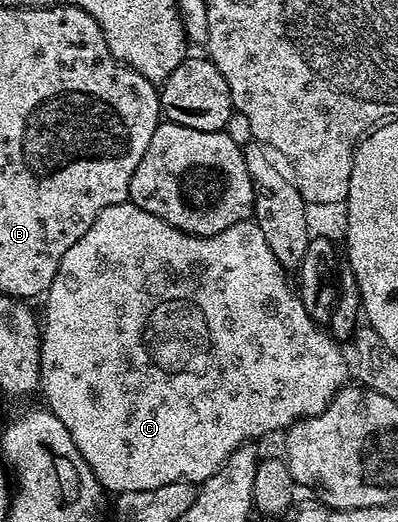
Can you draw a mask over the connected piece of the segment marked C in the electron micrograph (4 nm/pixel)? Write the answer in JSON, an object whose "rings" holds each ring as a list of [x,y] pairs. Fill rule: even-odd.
{"rings":[[[130,200],[99,211],[95,223],[91,223],[91,227],[87,227],[87,231],[83,231],[83,239],[79,239],[79,243],[67,247],[63,259],[59,259],[59,267],[55,271],[55,279],[51,283],[49,292],[44,294],[43,297],[43,302],[45,301],[45,317],[43,313],[39,393],[40,396],[45,396],[46,402],[44,401],[44,404],[49,412],[56,415],[59,423],[63,423],[63,427],[67,427],[67,432],[70,433],[71,439],[75,439],[75,447],[79,447],[79,455],[83,455],[83,459],[91,467],[95,479],[99,479],[102,489],[116,495],[119,493],[130,493],[131,491],[151,491],[155,487],[167,487],[167,483],[179,483],[180,481],[200,483],[206,481],[208,477],[215,475],[215,471],[219,471],[219,467],[223,467],[223,463],[240,445],[256,442],[258,440],[256,437],[265,437],[268,433],[279,432],[278,434],[280,434],[282,431],[288,430],[290,425],[294,425],[303,417],[319,415],[333,402],[333,396],[340,389],[344,389],[350,380],[350,362],[347,360],[346,354],[345,357],[341,354],[342,346],[334,341],[332,336],[318,322],[314,321],[313,316],[305,310],[305,305],[301,302],[298,290],[294,286],[292,289],[289,286],[288,279],[285,277],[288,277],[287,270],[281,266],[279,259],[275,259],[275,255],[271,255],[271,247],[267,247],[267,239],[263,239],[263,231],[259,231],[256,220],[250,219],[235,223],[231,227],[227,227],[227,231],[219,231],[219,235],[196,237],[195,235],[184,233],[175,227],[171,227],[171,223],[163,223],[163,219],[159,219],[155,215],[143,211],[143,207],[135,207]]]}

